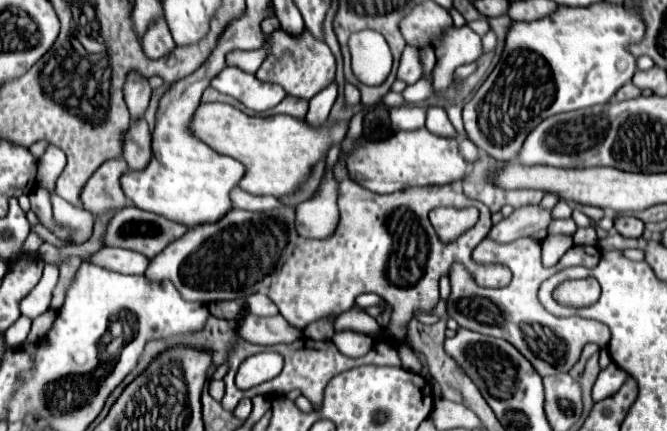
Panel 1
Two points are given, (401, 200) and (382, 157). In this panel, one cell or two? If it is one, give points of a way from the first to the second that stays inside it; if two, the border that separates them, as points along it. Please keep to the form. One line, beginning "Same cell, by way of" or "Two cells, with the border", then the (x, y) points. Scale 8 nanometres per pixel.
Two cells, with the border (366, 189), (368, 191), (372, 191), (372, 193), (387, 195), (390, 193), (396, 193), (396, 191), (406, 190), (410, 187), (425, 186)

